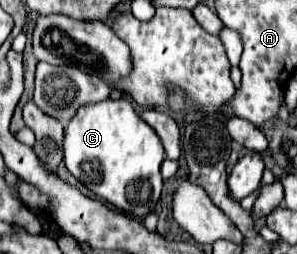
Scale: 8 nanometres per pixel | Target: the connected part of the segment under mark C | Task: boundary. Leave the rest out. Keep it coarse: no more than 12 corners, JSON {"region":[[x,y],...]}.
{"region":[[124,97],[80,107],[66,169],[134,217],[156,209],[164,147]]}

